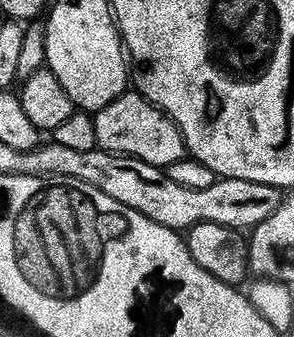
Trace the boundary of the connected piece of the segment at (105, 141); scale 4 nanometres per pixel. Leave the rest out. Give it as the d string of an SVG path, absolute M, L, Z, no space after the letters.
M127 95L118 97L94 114L94 136L97 141L99 136L98 144L113 153L139 157L145 163L153 163L160 167L171 167L174 161L182 162L185 157L185 146L182 136L177 135L175 122L162 109L156 109L150 103L131 105L129 98Z

